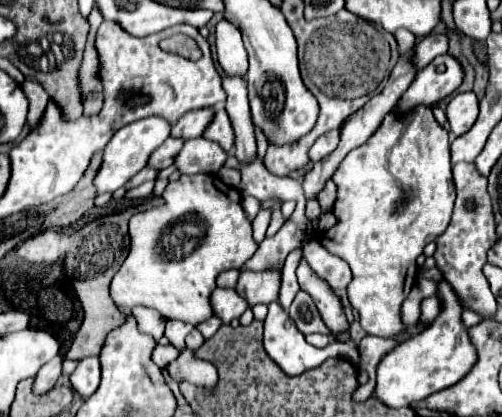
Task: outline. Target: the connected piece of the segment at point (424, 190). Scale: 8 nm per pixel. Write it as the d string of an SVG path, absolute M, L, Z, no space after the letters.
M416 107L408 115L396 115L396 109L386 115L378 131L366 141L366 145L350 151L340 163L332 181L338 185L338 199L334 203L334 215L340 225L334 225L322 235L322 245L344 259L352 269L352 283L348 285L350 305L360 313L360 325L368 335L394 337L396 343L422 333L426 323L406 325L402 323L402 301L416 283L418 265L416 259L422 249L434 241L450 223L452 207L456 199L456 187L450 171L450 147L448 131L438 125L428 107Z

